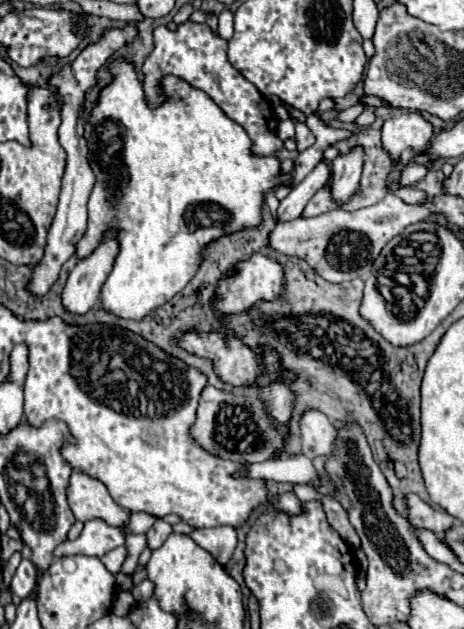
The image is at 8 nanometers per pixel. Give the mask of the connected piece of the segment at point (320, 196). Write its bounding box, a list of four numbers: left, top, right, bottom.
[302,184,338,216]

